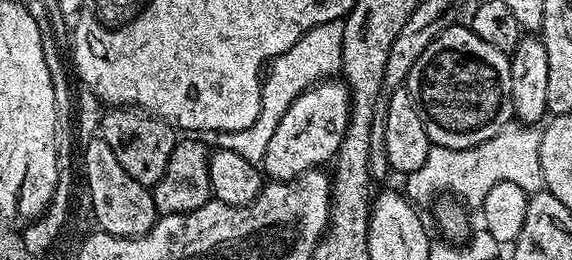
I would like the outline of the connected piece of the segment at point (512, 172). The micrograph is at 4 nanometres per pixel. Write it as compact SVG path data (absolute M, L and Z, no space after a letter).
M517 121L509 122L504 131L498 135L491 136L490 139L484 140L474 147L464 149L453 149L445 151L440 146L433 146L430 153L426 157L426 161L418 171L407 174L405 178L406 187L404 187L405 196L408 197L413 204L422 205L429 201L433 202L440 191L444 190L446 185L444 183L444 157L446 157L446 181L450 190L465 206L480 207L484 201L486 194L493 189L496 184L504 181L510 181L519 187L527 195L541 192L545 188L544 176L541 169L541 132L532 125L521 123Z

